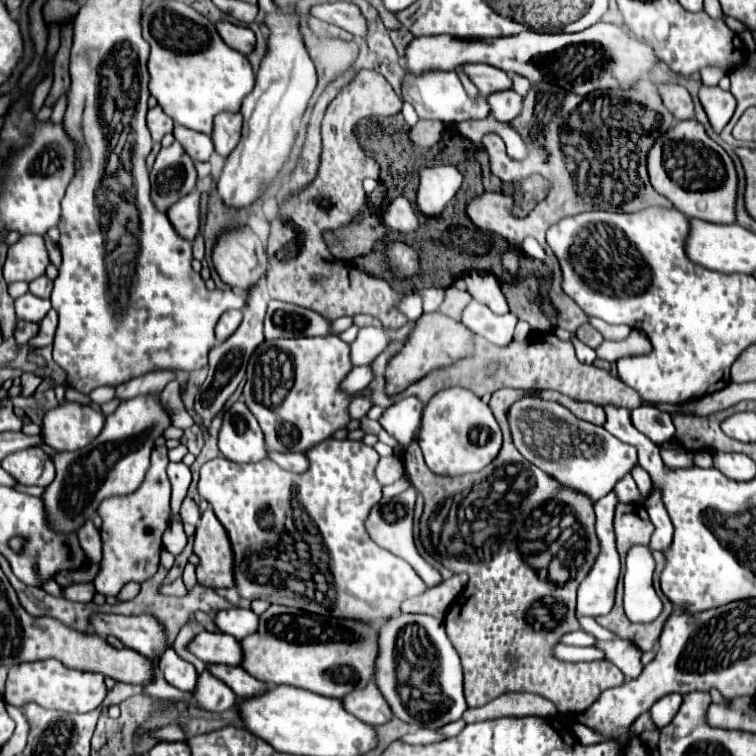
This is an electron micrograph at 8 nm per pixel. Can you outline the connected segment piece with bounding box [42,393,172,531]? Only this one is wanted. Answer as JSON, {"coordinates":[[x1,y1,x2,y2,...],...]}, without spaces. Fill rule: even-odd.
{"coordinates":[[158,393,138,395,134,399,122,401,118,409,106,417,106,427,102,429,102,435,94,439,94,443,72,453,54,455,52,459,56,465,56,479,46,487,46,493,42,495,54,527,58,527,58,531,78,531,84,525,84,521,96,513,98,503,102,499,110,495,128,495,130,491,136,491,150,467,150,453,154,449,154,441,162,437,170,425,172,425,172,411,162,403]]}

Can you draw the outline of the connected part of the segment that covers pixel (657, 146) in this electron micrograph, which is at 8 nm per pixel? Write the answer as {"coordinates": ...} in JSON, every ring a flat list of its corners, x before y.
{"coordinates":[[680,121,668,133,658,137,650,151,650,181,654,189,668,197,678,211,690,219,702,219,718,225,736,223,738,173,732,157,706,135,696,121]]}

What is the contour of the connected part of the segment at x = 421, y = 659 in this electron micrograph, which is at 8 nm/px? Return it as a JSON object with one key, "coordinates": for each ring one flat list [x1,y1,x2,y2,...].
{"coordinates":[[416,613,394,615,382,623,378,643,380,667,374,681,400,721,414,727,442,729,462,717,468,709,462,693,462,667,442,621]]}

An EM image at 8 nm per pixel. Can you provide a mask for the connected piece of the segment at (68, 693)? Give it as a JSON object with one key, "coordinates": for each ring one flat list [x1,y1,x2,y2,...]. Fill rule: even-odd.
{"coordinates":[[54,659,20,663,18,667,12,667,6,679,6,693,4,693,4,699,18,707,34,701,46,709,60,709,66,713,94,711,102,703,104,697,106,697,104,675,70,669]]}

